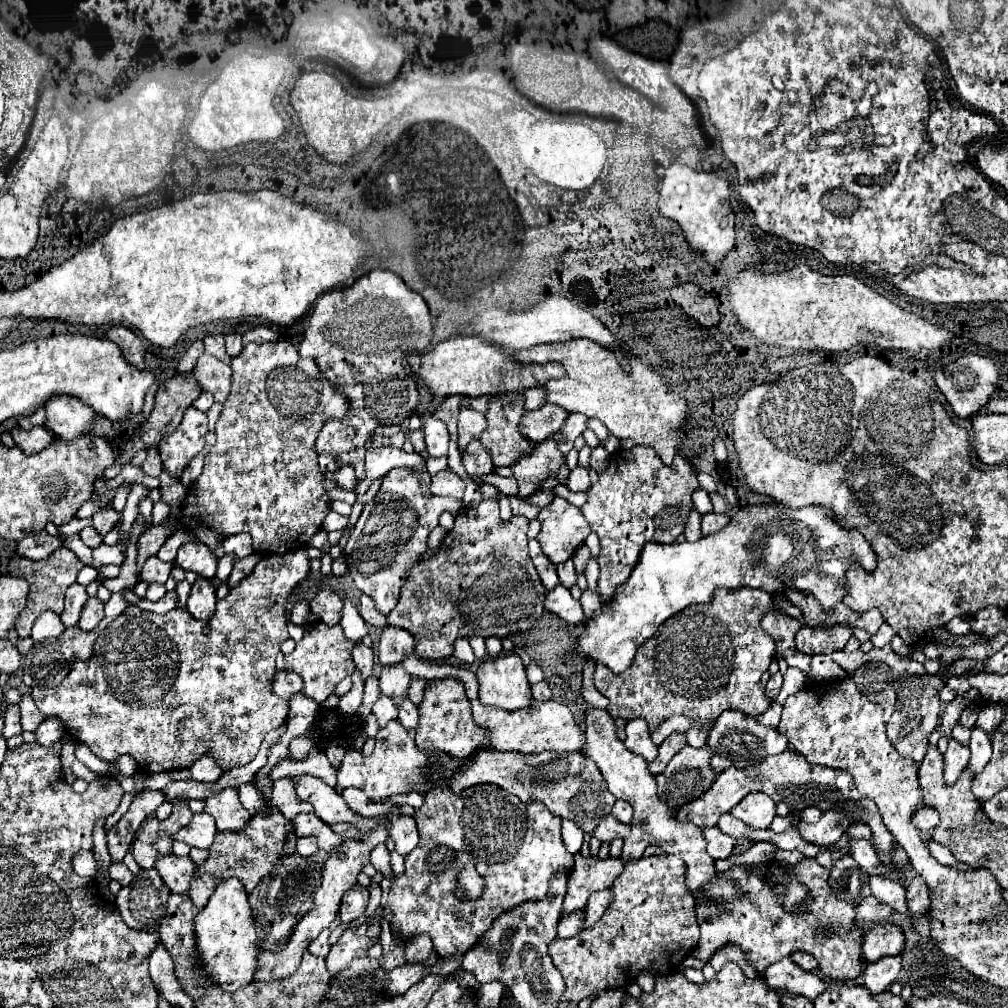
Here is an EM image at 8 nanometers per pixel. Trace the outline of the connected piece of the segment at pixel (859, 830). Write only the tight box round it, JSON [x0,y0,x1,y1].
[824,824,872,850]

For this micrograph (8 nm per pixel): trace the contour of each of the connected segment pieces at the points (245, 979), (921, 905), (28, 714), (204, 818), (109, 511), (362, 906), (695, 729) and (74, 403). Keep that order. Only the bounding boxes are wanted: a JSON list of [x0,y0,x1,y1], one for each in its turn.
[[194,878,264,992],[906,876,928,916],[20,694,46,732],[174,812,216,848],[92,506,120,536],[340,884,368,928],[688,724,708,748],[44,396,94,440]]

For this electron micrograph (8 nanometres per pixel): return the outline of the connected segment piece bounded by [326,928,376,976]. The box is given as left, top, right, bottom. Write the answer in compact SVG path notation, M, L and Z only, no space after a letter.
M348 928L340 938L338 942L332 946L328 958L326 958L326 966L328 966L328 972L334 976L338 972L342 972L350 962L352 958L362 958L366 956L368 948L376 944L376 940L370 940L370 938L364 938L364 936L356 936L352 928Z

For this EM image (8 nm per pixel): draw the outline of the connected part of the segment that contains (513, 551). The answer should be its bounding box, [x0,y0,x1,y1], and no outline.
[388,498,546,662]

